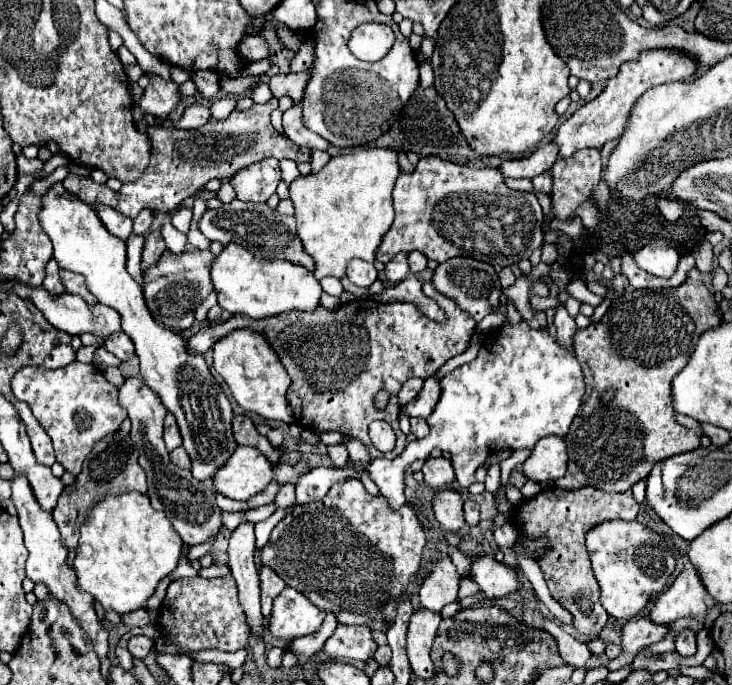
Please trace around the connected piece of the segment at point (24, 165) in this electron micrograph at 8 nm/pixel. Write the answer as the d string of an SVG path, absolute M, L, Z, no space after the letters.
M18 156L18 172L20 174L36 174L36 172L42 172L44 170L44 162L42 160L38 160L38 158L34 158L34 160L30 160L30 158L26 158L26 156Z

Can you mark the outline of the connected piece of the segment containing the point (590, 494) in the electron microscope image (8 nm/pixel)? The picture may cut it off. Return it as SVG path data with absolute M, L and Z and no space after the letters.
M592 486L580 490L558 490L544 488L530 500L522 500L512 508L512 524L520 534L532 540L546 540L548 548L542 556L538 556L538 566L544 574L550 594L572 612L574 626L582 634L598 634L608 614L600 604L600 586L594 578L590 566L590 554L586 548L586 534L594 528L594 524L602 524L608 520L634 520L638 514L638 504L628 492L604 492Z

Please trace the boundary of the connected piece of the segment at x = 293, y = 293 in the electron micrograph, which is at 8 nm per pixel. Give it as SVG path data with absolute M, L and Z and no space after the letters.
M226 246L212 266L212 282L218 292L218 304L230 314L246 314L250 318L270 318L282 312L314 312L324 294L320 282L306 268L286 260L256 258L244 246Z

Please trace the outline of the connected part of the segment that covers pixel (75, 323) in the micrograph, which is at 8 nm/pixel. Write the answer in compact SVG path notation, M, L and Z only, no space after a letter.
M2 280L2 288L12 290L18 296L30 298L38 306L38 310L42 310L42 314L46 314L46 320L50 320L52 326L56 326L58 330L64 330L72 336L82 334L82 332L90 332L90 334L96 334L96 336L104 338L104 336L110 336L110 330L118 332L120 326L122 326L122 316L116 310L112 310L110 306L104 306L100 302L98 304L88 304L82 298L72 296L72 294L52 296L52 294L46 294L46 290L42 290L42 288L28 288L28 286L22 286L18 282L10 282L10 280Z

